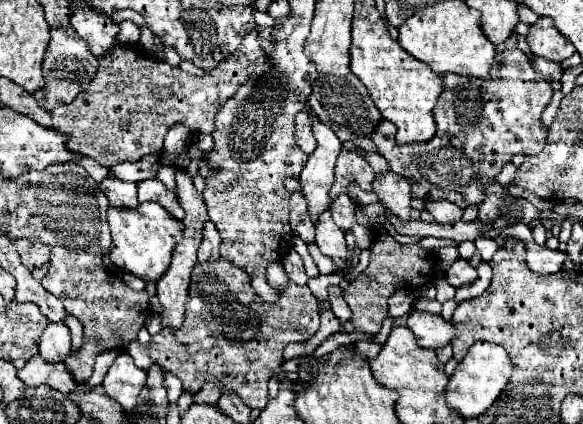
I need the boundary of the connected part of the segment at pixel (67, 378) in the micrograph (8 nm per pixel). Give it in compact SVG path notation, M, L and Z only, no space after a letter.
M35 355L27 361L27 365L17 371L17 377L27 385L27 387L39 387L39 385L49 385L61 393L71 393L75 389L75 379L71 373L65 369L61 363L45 363L41 355Z

